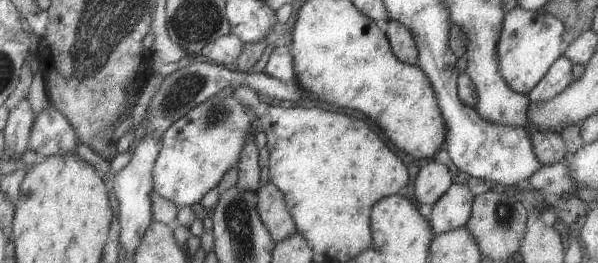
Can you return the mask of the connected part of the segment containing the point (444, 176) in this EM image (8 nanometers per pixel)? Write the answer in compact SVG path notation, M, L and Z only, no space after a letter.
M431 159L417 172L413 195L417 203L429 203L430 208L445 193L451 181L449 170Z

